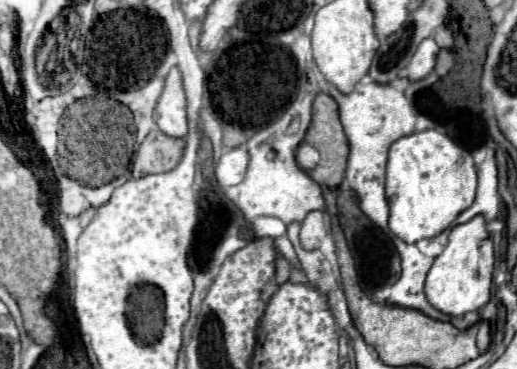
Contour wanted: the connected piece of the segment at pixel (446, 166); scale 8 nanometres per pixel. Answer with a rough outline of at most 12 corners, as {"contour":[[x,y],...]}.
{"contour":[[438,130],[388,152],[390,230],[414,244],[476,196],[468,150]]}

